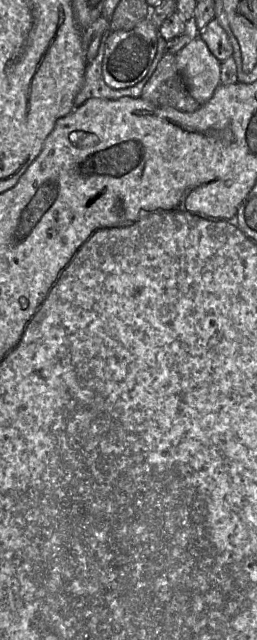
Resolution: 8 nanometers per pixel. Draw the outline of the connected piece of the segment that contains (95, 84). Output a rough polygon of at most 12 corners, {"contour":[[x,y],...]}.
{"contour":[[109,32],[102,36],[96,57],[86,65],[75,107],[90,98],[138,98],[150,79],[122,89],[111,88],[102,76]]}

